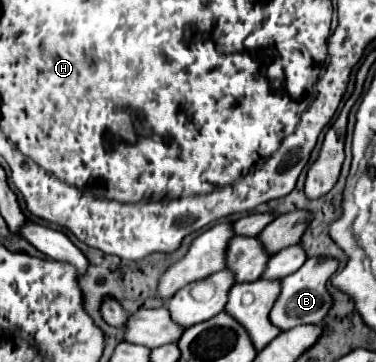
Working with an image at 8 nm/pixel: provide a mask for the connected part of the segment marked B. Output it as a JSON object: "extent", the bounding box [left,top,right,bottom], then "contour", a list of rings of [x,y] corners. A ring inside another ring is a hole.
{"extent":[271,257,337,331],"contour":[[[311,257],[301,265],[301,269],[283,277],[279,297],[277,297],[277,301],[271,309],[271,321],[281,331],[289,331],[297,325],[319,325],[323,321],[323,317],[327,315],[329,307],[331,307],[331,299],[329,299],[329,293],[327,293],[325,285],[335,271],[337,271],[337,261],[335,259]]]}

